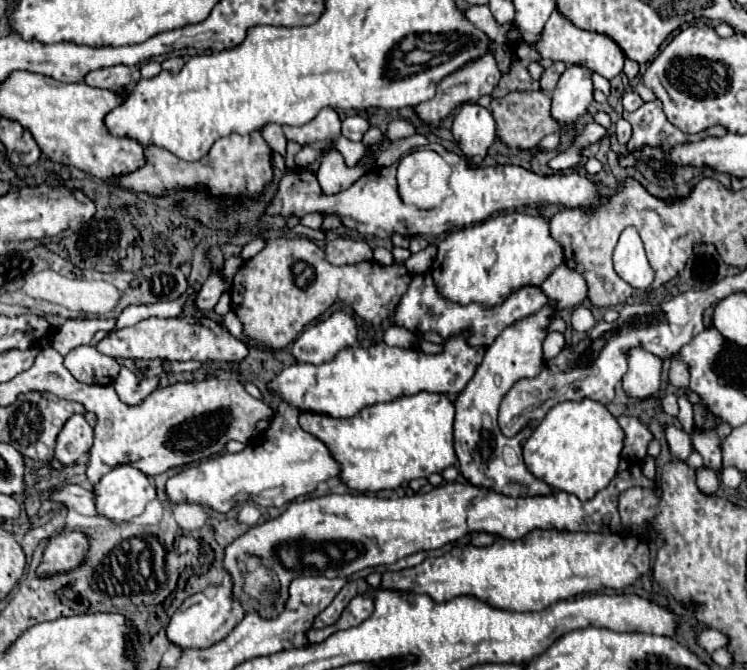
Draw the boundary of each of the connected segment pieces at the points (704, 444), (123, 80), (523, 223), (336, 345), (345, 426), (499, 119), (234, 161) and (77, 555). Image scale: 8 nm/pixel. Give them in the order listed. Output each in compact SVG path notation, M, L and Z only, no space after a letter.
M717 423L715 427L707 427L707 429L695 429L691 433L691 441L693 447L701 453L705 467L719 471L721 469L721 443L725 441L725 437L731 433L731 425L729 423Z
M125 65L117 67L107 67L107 69L97 69L91 71L85 77L85 83L91 87L101 87L101 89L127 89L133 85L131 81L131 69Z
M499 213L495 217L485 219L479 225L471 225L447 235L445 241L439 243L437 257L431 267L431 275L439 287L439 291L455 303L467 305L471 301L483 303L487 307L501 303L509 293L523 285L537 285L543 283L561 263L565 263L563 247L551 237L549 219L543 215L527 215L527 213Z
M343 309L329 315L325 321L309 325L293 343L293 355L299 363L323 363L337 351L351 347L357 341L359 329L353 315Z
M415 393L389 403L365 407L351 419L333 419L321 413L301 413L299 423L311 435L317 435L341 463L341 479L357 491L395 489L403 481L429 477L447 467L457 467L459 459L453 447L455 405L441 393Z
M537 89L529 93L513 91L501 99L493 99L491 113L497 123L497 135L511 147L519 149L533 149L539 145L539 141L549 133L561 133L563 125L553 119L551 115L551 95Z
M251 131L249 135L227 135L215 141L215 145L209 149L205 157L199 161L183 161L177 155L173 155L167 149L149 145L145 147L149 163L141 171L135 171L133 175L123 175L117 179L123 187L129 187L133 191L143 191L149 195L161 195L177 187L197 187L205 185L213 195L257 195L267 181L271 181L271 149L263 141L259 131Z
M63 531L55 533L43 553L37 567L37 577L65 575L87 561L89 555L89 535L83 531Z

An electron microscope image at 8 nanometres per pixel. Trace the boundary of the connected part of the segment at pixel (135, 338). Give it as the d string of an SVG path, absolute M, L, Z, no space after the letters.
M149 317L139 321L133 327L125 327L117 333L111 333L107 339L95 345L103 355L115 359L171 359L171 361L241 361L247 355L247 345L235 339L227 327L219 321L203 317Z

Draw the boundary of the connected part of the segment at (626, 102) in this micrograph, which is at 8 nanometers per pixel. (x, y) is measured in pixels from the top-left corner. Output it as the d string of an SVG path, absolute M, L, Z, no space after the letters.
M629 91L629 93L623 95L623 107L625 107L625 111L637 111L641 105L643 105L643 99L635 91Z

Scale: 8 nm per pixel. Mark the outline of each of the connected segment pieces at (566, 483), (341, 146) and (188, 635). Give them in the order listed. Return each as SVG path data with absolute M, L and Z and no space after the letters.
M595 399L565 401L555 405L525 441L523 459L529 471L553 489L577 495L585 501L605 489L615 477L621 461L623 439L625 431L603 403Z
M339 137L337 139L337 143L335 143L335 147L341 151L341 155L345 157L345 163L351 167L351 165L357 165L359 163L359 159L369 151L369 147L365 145L365 143L353 143L353 141L349 141L349 139L345 139L345 137Z
M217 585L215 597L197 593L181 605L181 611L177 611L177 615L173 615L173 619L169 621L169 641L185 649L211 647L213 643L225 639L235 629L235 625L241 623L245 613L247 611L243 609L243 605L237 599L233 599L233 589L225 585Z

